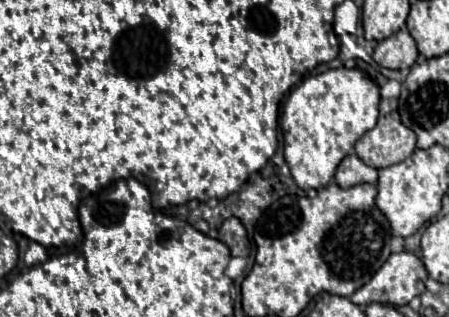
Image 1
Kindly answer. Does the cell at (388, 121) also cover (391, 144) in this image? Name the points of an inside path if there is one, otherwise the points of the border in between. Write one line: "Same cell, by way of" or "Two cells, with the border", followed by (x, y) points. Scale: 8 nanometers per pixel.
Same cell, by way of (386, 133)

